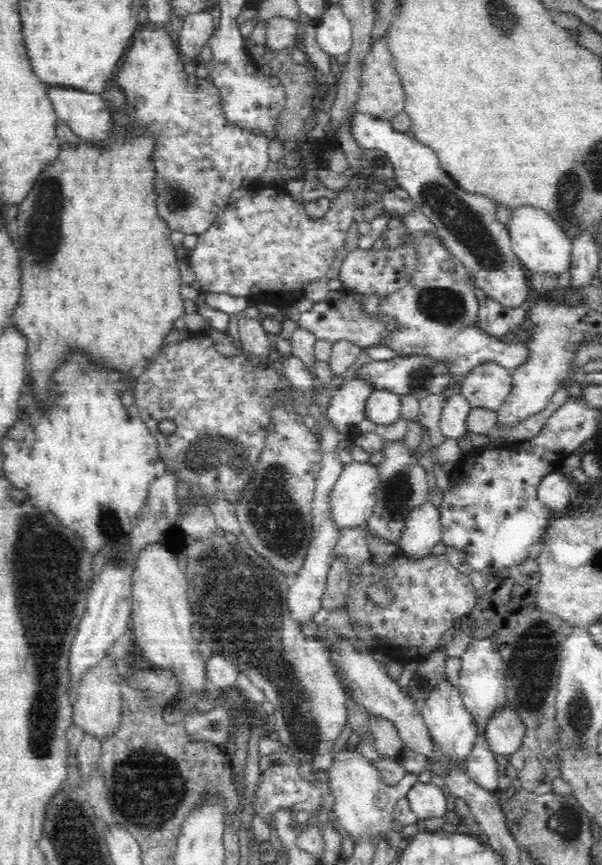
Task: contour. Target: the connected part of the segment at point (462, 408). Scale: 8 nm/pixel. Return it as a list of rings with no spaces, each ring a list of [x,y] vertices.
[[[461,390],[449,391],[439,416],[439,428],[449,439],[459,440],[466,434],[464,420],[471,410],[469,399]]]

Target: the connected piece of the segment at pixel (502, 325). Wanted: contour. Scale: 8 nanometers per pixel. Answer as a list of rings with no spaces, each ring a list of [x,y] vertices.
[[[491,296],[477,302],[471,326],[487,335],[506,334],[518,327],[528,312],[522,306],[508,306]]]

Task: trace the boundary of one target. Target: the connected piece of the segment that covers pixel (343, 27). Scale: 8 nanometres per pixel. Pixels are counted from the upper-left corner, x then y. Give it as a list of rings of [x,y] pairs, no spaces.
[[[338,6],[328,9],[322,23],[317,26],[316,44],[322,48],[324,54],[336,56],[343,61],[352,48],[353,29]]]

